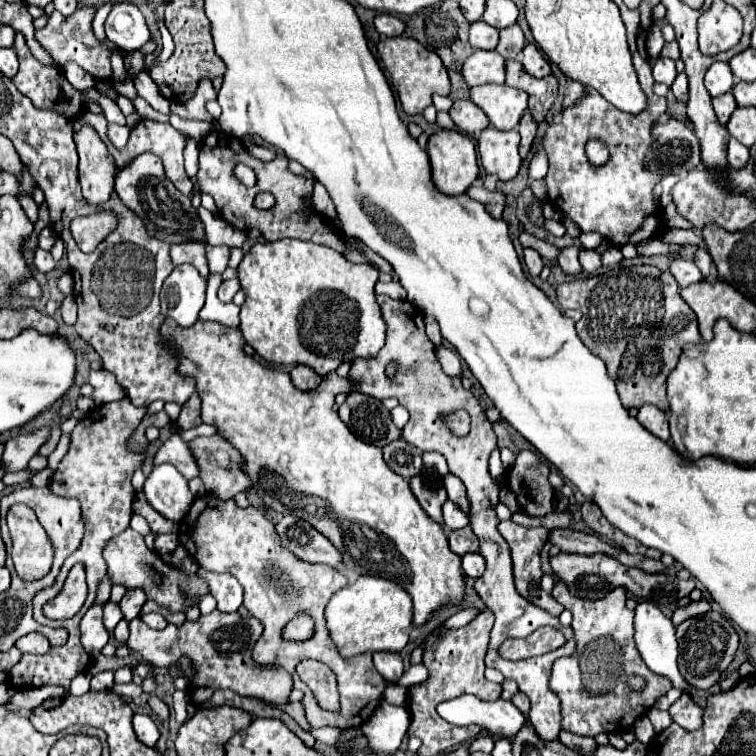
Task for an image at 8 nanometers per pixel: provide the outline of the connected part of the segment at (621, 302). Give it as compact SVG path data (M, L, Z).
M637 265L629 269L611 269L587 279L571 279L557 285L557 303L563 309L579 309L583 313L581 321L575 323L579 339L601 357L607 367L607 375L615 381L617 393L625 409L643 407L647 403L667 411L669 401L665 395L665 383L685 343L699 343L701 335L697 329L695 313L679 295L679 285L669 271L661 271L651 265Z

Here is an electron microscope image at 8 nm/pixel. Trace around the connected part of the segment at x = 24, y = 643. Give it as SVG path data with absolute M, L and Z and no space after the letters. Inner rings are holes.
M29 633L29 635L23 635L17 643L15 643L17 649L21 649L21 653L32 654L45 654L51 645L49 645L49 639L41 633Z

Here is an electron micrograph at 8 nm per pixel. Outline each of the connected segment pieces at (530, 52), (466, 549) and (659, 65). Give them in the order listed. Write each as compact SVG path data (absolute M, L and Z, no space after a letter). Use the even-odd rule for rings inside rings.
M527 45L523 49L523 57L521 57L521 63L523 63L523 69L533 75L533 77L547 77L551 73L551 67L549 67L549 61L543 57L543 53L535 47L535 45Z
M469 525L463 529L457 529L457 531L449 531L447 539L449 539L451 551L457 555L467 555L467 553L473 553L479 549L477 535L471 531Z
M659 57L657 63L653 65L653 79L657 83L665 83L667 87L671 87L671 83L675 81L675 75L677 75L677 71L675 71L675 61L673 59Z

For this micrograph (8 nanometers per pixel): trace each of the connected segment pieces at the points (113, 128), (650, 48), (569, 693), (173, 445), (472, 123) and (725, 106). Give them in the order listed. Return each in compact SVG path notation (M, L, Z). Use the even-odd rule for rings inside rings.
M109 123L108 137L115 147L121 149L121 147L127 143L127 139L129 139L129 127L127 127L127 125L121 127L121 125L117 123Z
M653 23L653 25L651 25L651 29L649 29L649 35L647 35L647 53L649 53L651 57L659 57L659 53L661 53L661 47L663 47L663 45L665 45L663 35L661 35L659 27Z
M559 580L551 595L573 613L573 629L577 637L577 653L573 657L557 659L553 665L551 685L561 697L563 729L575 735L595 737L599 733L613 733L617 725L623 725L625 717L639 715L639 709L651 709L651 705L663 697L671 685L665 677L657 677L645 669L637 647L633 645L633 611L625 607L625 589L615 589L603 599L581 599L571 595L566 583ZM637 673L645 677L647 687L641 693L629 693L625 687L625 677Z
M171 435L163 445L161 449L157 451L155 459L153 459L153 465L161 465L161 463L173 463L183 477L187 479L193 479L193 477L199 477L199 465L189 449L189 443L181 439L181 435Z
M455 101L449 109L449 115L455 121L457 129L471 137L479 135L489 125L487 115L473 101Z
M725 93L725 95L719 95L719 97L713 97L713 107L715 107L717 119L721 121L721 125L727 125L731 113L737 109L733 93Z

